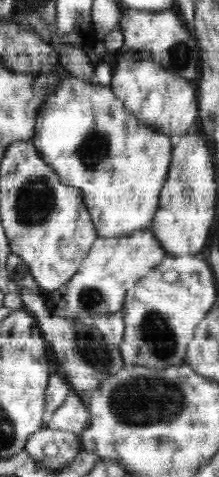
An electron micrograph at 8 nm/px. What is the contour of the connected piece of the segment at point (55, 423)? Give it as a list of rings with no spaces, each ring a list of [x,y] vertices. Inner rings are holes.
[[[72,391],[66,397],[64,403],[52,415],[44,426],[52,429],[71,431],[80,435],[90,423],[90,412],[88,407],[84,405],[80,394]]]

